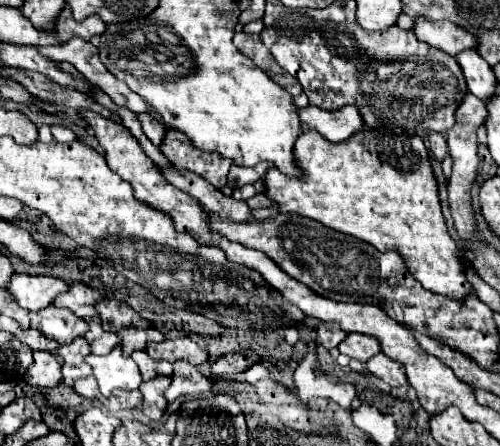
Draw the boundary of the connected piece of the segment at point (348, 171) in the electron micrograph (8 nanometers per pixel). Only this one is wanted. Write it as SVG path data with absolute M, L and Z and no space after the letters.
M309 129L297 137L295 149L295 165L301 169L301 177L283 175L277 167L271 167L263 179L265 195L277 203L281 213L297 213L301 217L315 219L325 227L341 231L345 235L363 239L371 243L379 251L397 251L409 273L429 291L449 295L449 297L465 297L471 291L469 281L463 275L463 267L459 257L465 255L445 227L445 219L441 213L439 197L437 197L437 181L431 171L429 155L419 135L409 137L407 133L395 133L379 139L379 131L369 131L363 135L353 135L347 141L333 143L325 137L317 135L317 131Z

